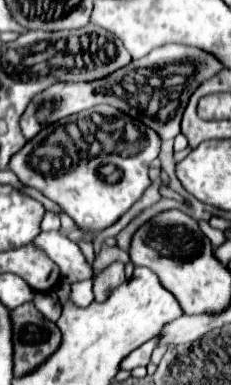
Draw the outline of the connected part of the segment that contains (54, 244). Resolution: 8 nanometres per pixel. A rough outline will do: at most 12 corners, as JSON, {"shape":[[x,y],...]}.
{"shape":[[62,231],[32,243],[60,267],[66,283],[92,277],[80,247]]}

